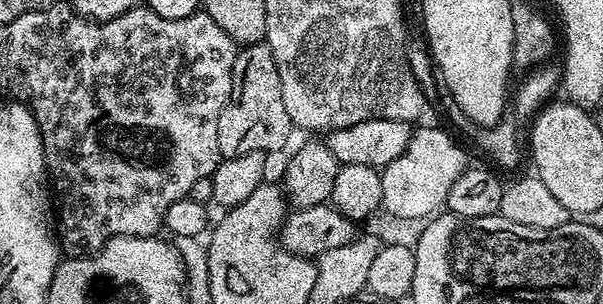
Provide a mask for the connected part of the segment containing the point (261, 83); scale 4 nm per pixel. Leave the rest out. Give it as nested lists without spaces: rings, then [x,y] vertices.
[[[265,41],[248,47],[240,46],[233,61],[231,96],[217,121],[217,145],[220,156],[228,159],[241,157],[241,153],[279,151],[290,141],[291,131],[293,132],[293,124],[289,113],[285,113],[285,97],[281,97],[281,77],[277,73],[277,61],[273,61],[271,47]]]

